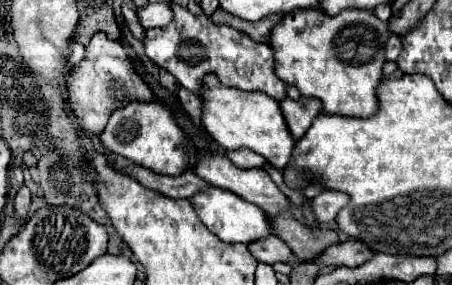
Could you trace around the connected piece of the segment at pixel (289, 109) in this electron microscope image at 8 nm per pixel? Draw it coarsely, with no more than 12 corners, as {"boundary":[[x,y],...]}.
{"boundary":[[313,97],[283,99],[279,105],[295,139],[307,127],[323,103]]}

